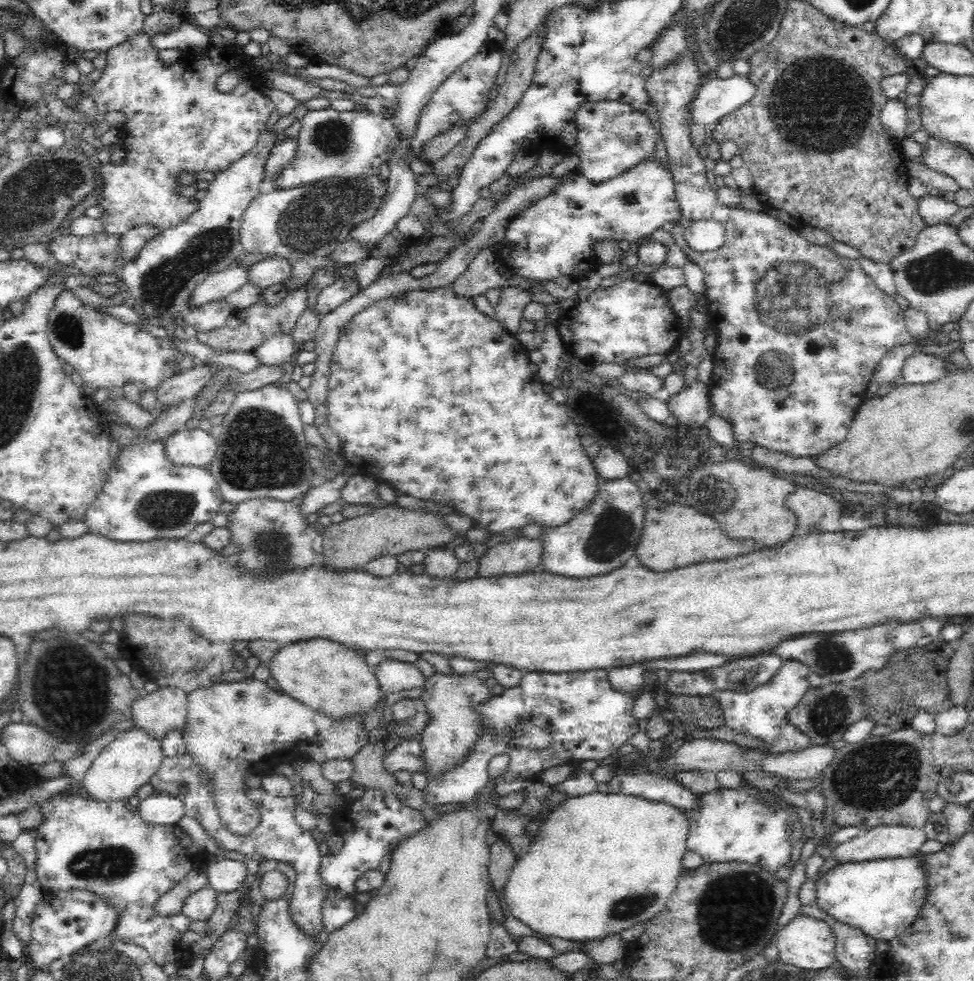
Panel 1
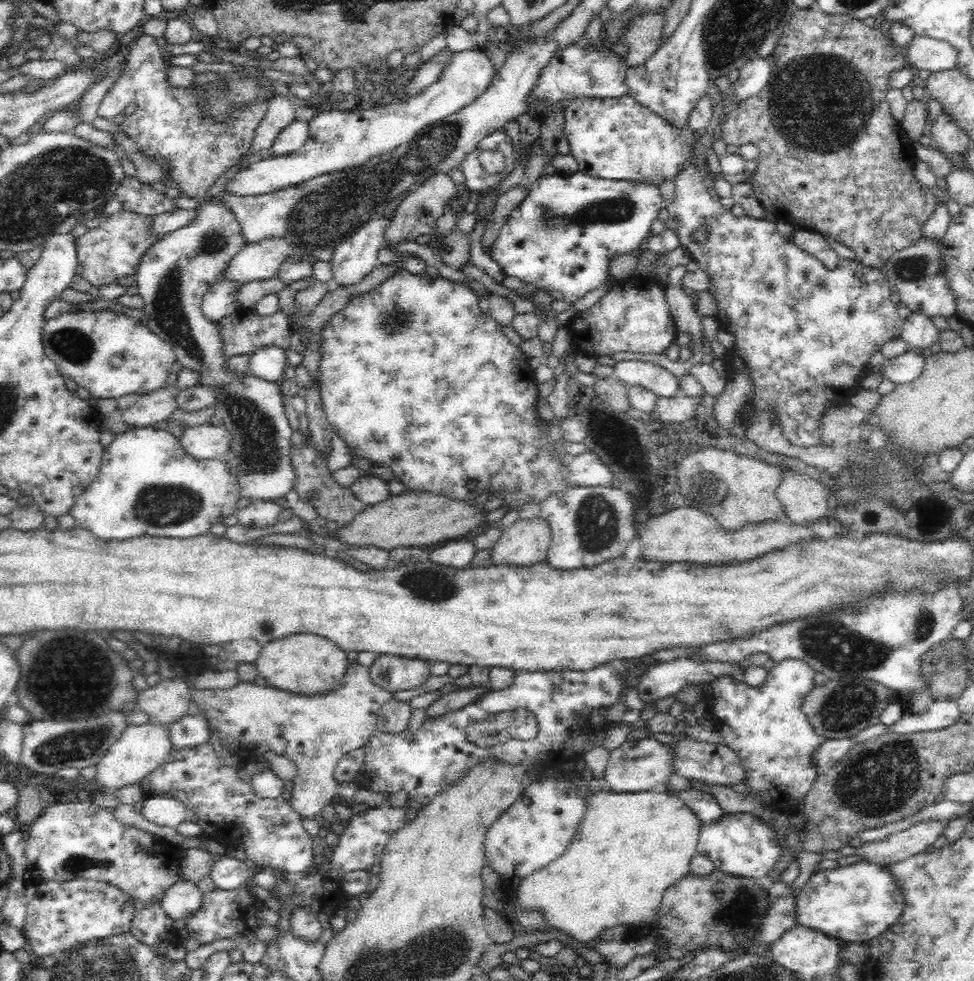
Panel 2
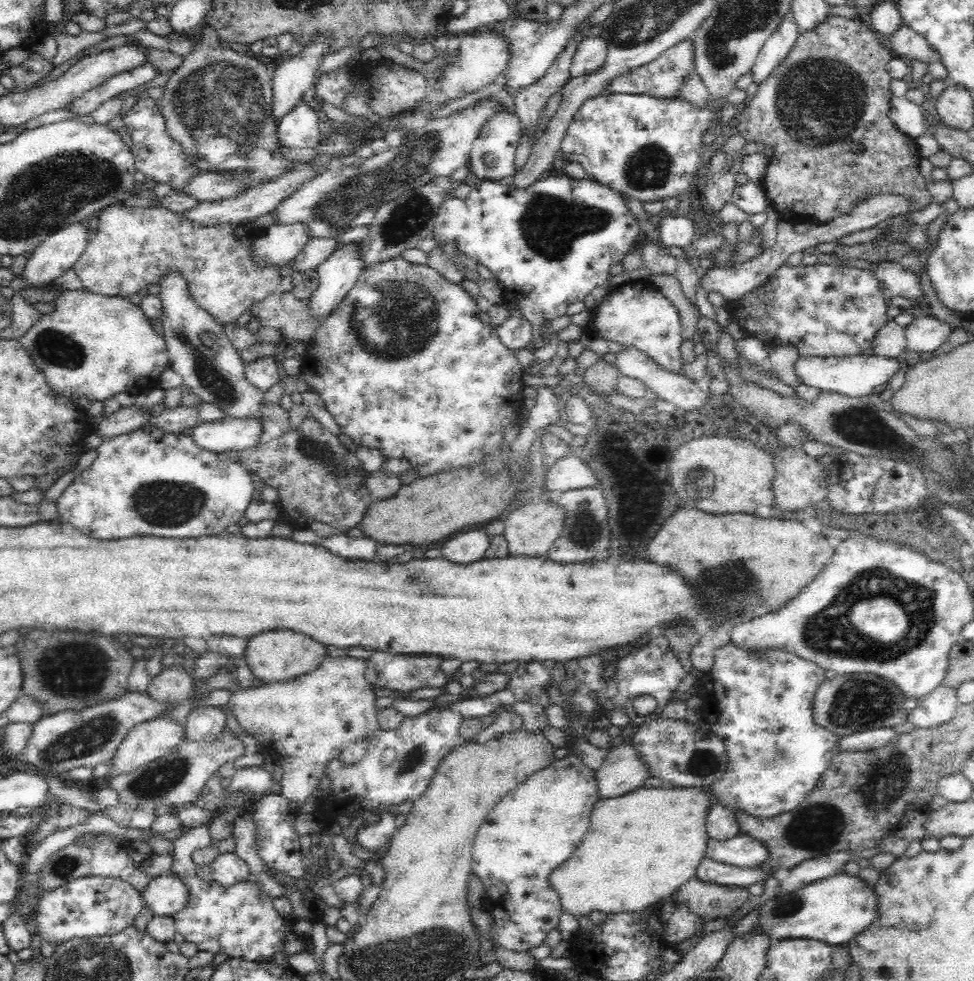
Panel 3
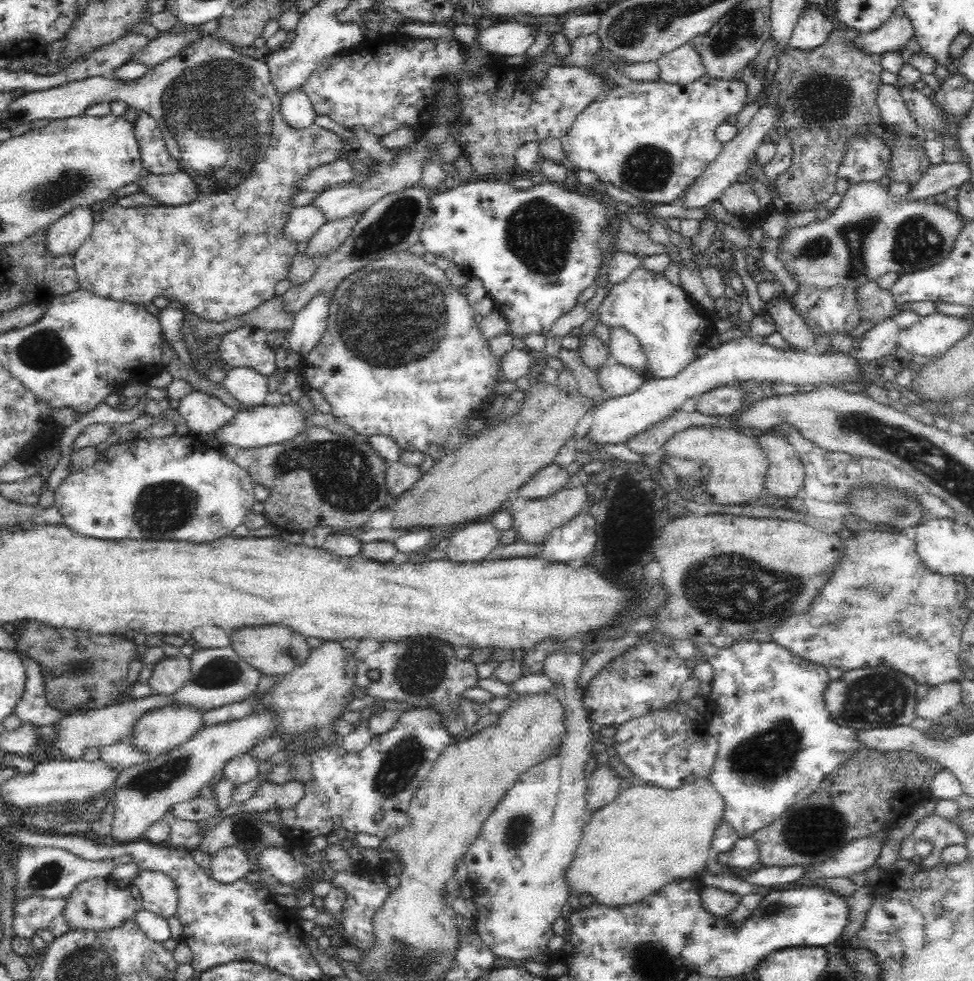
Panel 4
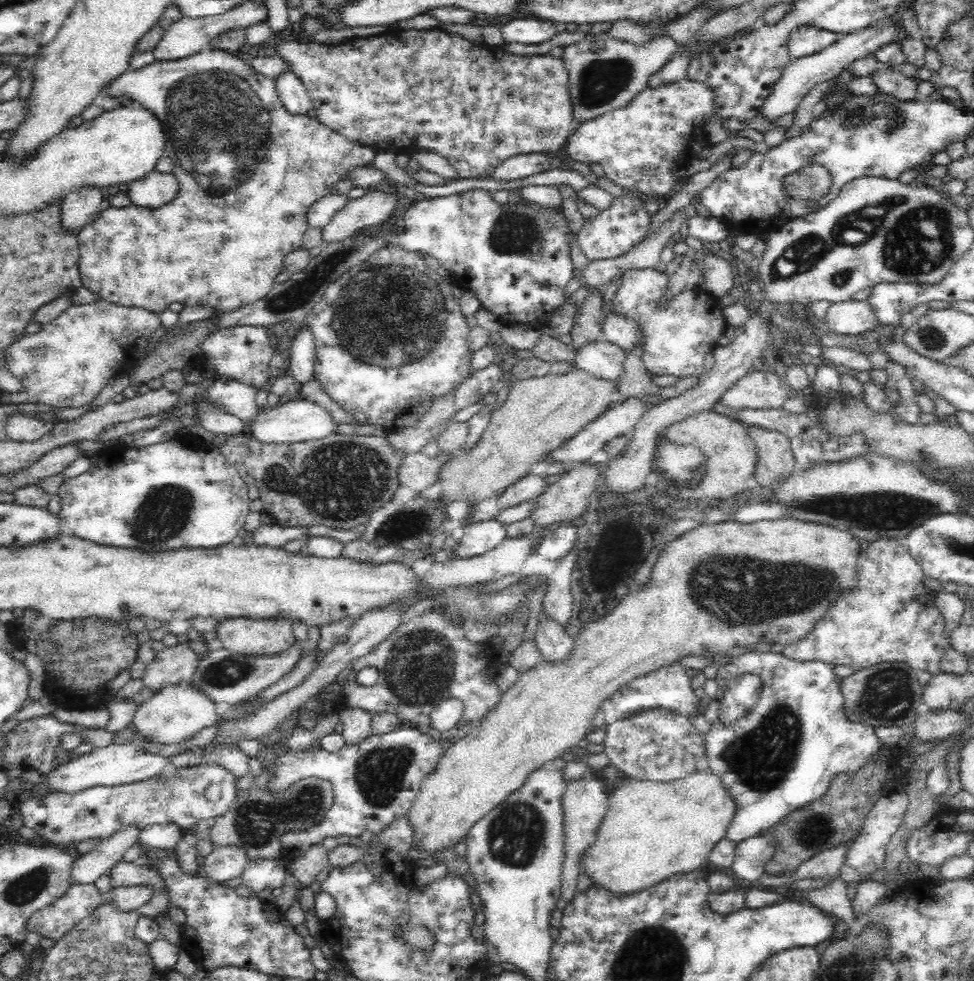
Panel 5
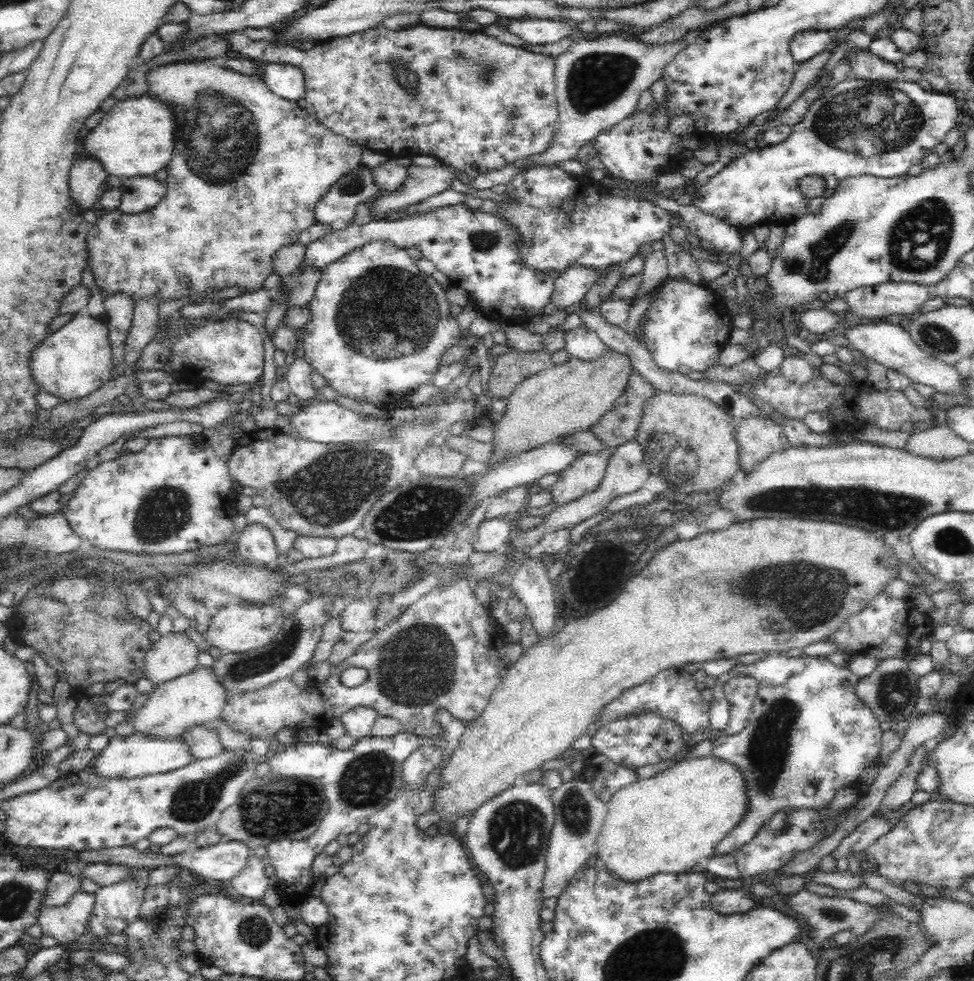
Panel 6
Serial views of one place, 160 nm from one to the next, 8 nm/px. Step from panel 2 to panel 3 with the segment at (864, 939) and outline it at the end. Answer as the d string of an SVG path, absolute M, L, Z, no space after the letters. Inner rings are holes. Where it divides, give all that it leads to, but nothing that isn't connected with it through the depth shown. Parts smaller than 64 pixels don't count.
M836 872L816 880L787 896L772 897L762 908L760 920L752 932L764 933L773 941L814 940L837 946L870 927L879 916L875 890L858 876Z

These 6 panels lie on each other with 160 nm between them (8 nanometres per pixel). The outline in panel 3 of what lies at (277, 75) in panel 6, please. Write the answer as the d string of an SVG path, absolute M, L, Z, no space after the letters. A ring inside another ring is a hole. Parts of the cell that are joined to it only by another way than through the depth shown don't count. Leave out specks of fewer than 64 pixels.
M301 101L278 125L278 138L286 148L314 148L318 143L319 119L311 104Z

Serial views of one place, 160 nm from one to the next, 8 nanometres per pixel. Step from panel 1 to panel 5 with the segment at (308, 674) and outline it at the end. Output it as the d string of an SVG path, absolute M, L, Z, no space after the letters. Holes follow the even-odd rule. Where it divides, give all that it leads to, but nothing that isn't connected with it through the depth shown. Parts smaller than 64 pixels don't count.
M286 618L223 619L215 631L226 650L247 657L279 655L298 644L292 622Z

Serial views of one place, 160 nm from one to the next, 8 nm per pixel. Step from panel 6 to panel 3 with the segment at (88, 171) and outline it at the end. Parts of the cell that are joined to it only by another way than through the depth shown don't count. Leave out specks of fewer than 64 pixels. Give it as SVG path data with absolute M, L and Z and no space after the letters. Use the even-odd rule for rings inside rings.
M71 223L43 239L32 250L20 277L24 289L46 288L60 278L85 251L88 229L81 223Z

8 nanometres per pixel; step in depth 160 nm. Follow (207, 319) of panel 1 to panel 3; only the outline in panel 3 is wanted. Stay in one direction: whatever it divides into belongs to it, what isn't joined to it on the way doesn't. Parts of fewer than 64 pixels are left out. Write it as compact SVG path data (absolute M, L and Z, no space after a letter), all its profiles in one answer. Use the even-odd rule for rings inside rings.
M112 204L98 212L97 228L88 229L85 251L74 263L74 272L82 281L83 288L94 294L110 297L127 297L137 294L148 284L156 284L170 270L178 272L187 281L191 298L198 303L215 322L224 326L235 323L246 310L261 302L280 287L279 267L265 266L256 262L252 253L252 242L265 233L265 229L252 227L248 223L219 223L207 227L205 224L191 223L182 214L166 207L128 208L122 204Z

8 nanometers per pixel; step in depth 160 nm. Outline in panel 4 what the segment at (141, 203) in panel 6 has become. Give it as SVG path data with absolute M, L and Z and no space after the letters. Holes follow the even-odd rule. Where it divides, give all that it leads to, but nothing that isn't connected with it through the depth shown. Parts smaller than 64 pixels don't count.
M182 170L162 176L148 174L138 183L144 194L157 198L166 207L181 207L200 195L196 181Z

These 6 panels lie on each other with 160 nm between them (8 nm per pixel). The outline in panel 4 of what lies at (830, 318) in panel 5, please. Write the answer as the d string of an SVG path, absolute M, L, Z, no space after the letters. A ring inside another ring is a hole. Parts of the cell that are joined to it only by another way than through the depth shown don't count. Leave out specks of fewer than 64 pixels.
M876 278L859 288L858 303L862 311L862 322L872 322L875 325L890 317L895 310L895 301L889 289L880 288Z

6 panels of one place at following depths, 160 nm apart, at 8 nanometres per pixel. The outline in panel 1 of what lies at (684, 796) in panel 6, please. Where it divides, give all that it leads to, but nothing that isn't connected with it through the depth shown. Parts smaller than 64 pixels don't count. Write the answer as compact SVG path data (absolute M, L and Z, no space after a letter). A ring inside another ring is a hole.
M598 790L594 794L565 800L546 818L546 822L539 830L540 832L536 835L537 840L529 847L529 852L515 862L511 875L504 886L504 900L512 912L511 916L528 926L532 932L545 937L556 936L556 938L564 938L564 940L583 942L606 938L608 935L629 929L631 926L644 924L667 905L683 869L681 863L687 852L685 843L687 842L689 820L681 810L662 802L652 802L649 799L635 798L633 795L613 794L606 790Z

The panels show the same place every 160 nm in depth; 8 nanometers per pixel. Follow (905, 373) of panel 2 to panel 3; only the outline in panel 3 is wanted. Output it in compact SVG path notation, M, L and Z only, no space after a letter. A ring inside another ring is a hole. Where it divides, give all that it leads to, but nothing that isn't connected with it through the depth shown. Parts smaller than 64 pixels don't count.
M862 354L847 357L810 357L807 359L800 357L797 361L796 375L800 375L800 381L802 381L804 385L819 388L827 393L843 394L850 398L863 397L867 399L868 396L871 396L871 392L876 386L890 383L900 370L903 372L906 371L905 366L901 368L901 362L899 362L897 358L886 358L878 355L868 356Z

